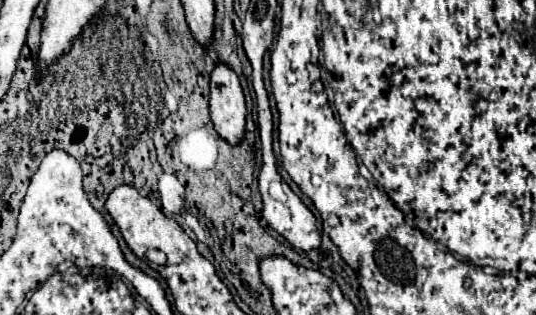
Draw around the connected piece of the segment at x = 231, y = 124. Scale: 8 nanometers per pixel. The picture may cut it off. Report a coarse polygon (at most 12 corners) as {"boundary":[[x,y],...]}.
{"boundary":[[223,61],[211,71],[209,111],[215,131],[239,143],[245,95]]}

